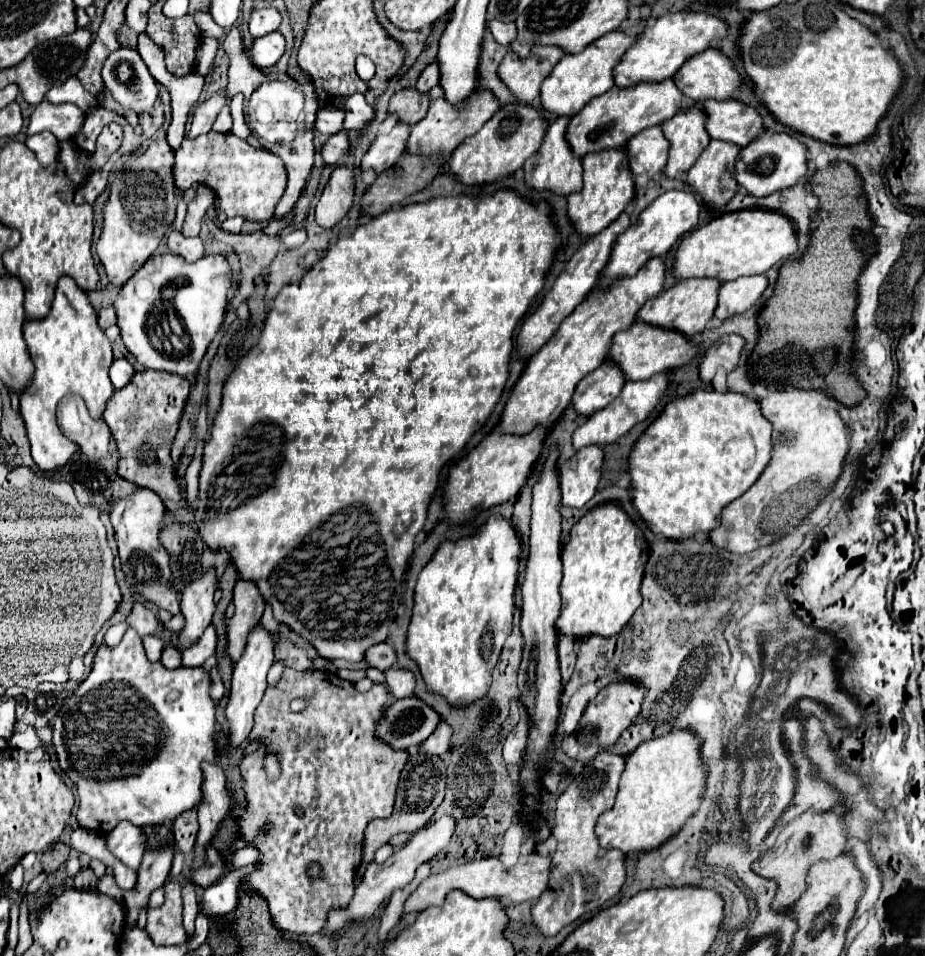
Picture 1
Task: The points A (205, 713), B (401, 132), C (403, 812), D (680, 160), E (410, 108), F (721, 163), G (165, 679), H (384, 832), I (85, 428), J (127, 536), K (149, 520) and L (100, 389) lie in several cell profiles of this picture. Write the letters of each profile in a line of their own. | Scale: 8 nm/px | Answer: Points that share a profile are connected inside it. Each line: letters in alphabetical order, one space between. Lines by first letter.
A G
B
C H
D
E
F
I
J K
L

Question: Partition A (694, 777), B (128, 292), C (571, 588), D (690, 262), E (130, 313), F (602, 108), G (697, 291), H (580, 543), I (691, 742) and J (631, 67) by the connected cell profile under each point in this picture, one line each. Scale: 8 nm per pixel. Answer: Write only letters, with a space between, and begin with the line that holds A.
A I
B E
C H
D
F
G
J

